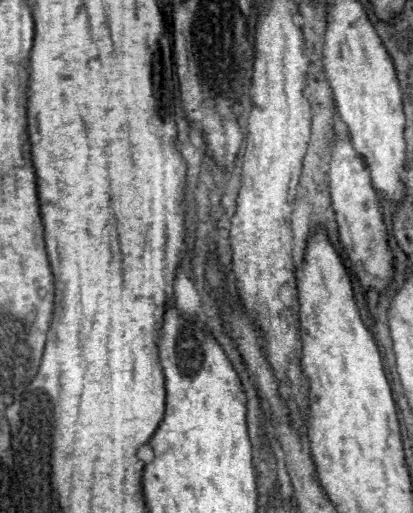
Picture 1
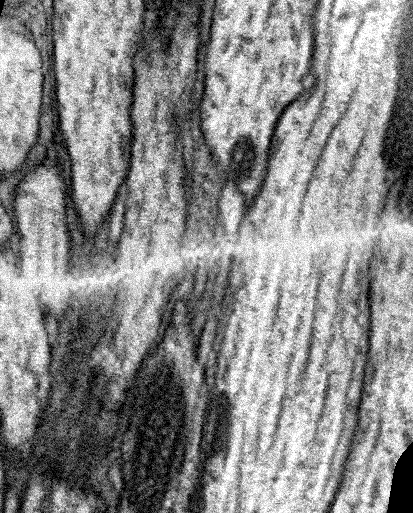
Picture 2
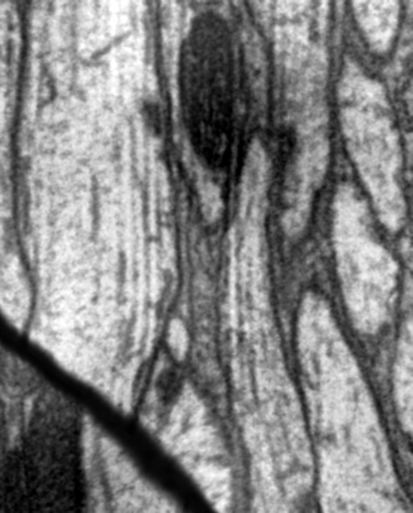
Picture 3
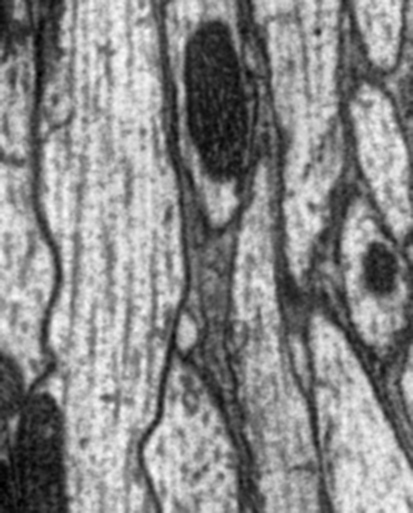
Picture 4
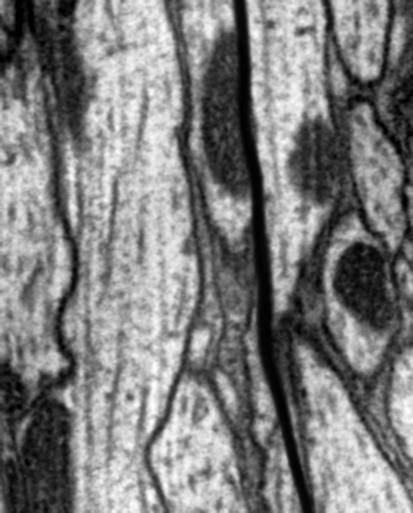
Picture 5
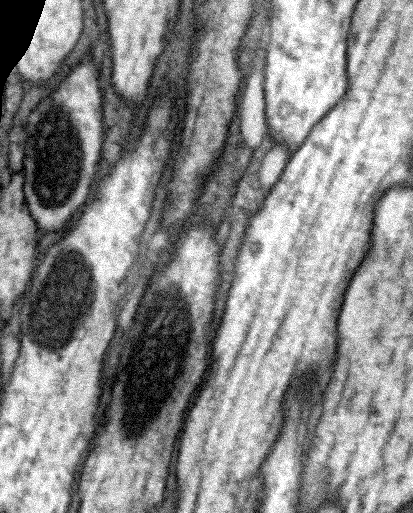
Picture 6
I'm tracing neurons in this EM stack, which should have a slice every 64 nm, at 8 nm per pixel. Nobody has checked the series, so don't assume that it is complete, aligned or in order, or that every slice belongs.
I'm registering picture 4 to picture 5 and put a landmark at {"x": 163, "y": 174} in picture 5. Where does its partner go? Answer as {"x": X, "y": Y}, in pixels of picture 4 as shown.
{"x": 149, "y": 177}

